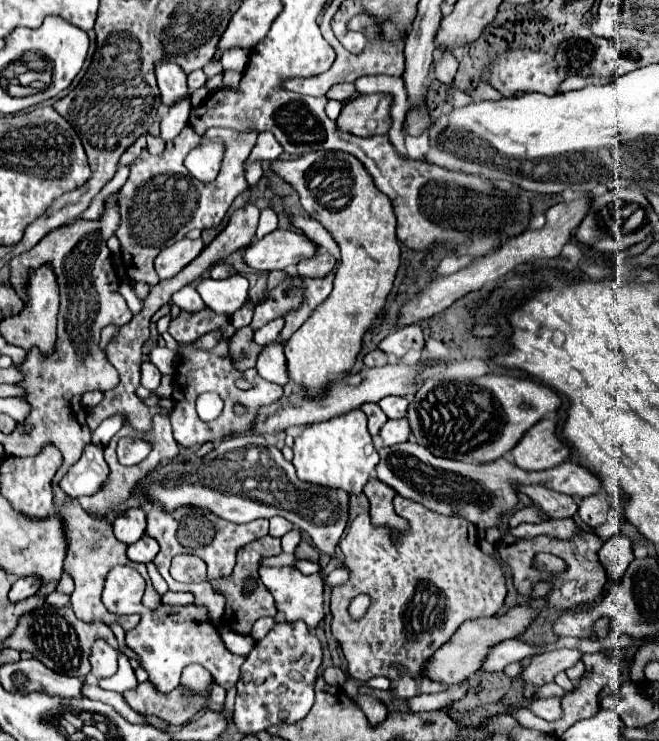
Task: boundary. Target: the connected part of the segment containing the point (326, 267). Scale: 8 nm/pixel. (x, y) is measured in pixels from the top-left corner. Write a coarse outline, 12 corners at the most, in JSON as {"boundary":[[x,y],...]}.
{"boundary":[[319,253],[297,265],[301,277],[323,279],[335,269],[331,253]]}

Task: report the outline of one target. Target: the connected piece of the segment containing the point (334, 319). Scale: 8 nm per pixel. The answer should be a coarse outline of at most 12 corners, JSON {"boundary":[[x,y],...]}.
{"boundary":[[345,151],[271,169],[339,243],[331,295],[285,343],[319,391],[357,361],[399,267],[395,213]]}

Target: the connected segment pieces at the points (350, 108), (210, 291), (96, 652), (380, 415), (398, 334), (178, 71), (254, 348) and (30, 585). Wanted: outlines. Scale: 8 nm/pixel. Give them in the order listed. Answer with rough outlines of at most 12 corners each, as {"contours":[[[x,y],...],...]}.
{"contours":[[[391,93],[359,95],[337,117],[341,131],[385,135]],[[243,275],[205,277],[201,299],[217,315],[233,315],[247,301]],[[105,641],[91,651],[91,675],[105,679],[117,673],[117,651]],[[377,403],[363,405],[369,419],[367,429],[375,437],[383,423],[385,413]],[[417,323],[391,331],[379,343],[387,355],[423,349]],[[157,63],[161,101],[171,107],[189,95],[177,63]],[[241,327],[231,337],[235,369],[255,367],[261,345],[253,329]],[[37,577],[17,579],[9,599],[19,603],[39,589]]]}

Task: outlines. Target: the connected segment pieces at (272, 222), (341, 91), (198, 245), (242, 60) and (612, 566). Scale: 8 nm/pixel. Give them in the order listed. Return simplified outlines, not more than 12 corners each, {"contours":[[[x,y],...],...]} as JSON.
{"contours":[[[269,207],[269,215],[261,215],[257,239],[277,229],[277,213]],[[339,83],[327,91],[329,99],[347,101],[355,93],[353,83]],[[181,239],[155,259],[159,279],[177,275],[203,249],[201,239]],[[229,49],[221,55],[225,71],[243,73],[247,67],[247,49]],[[617,533],[599,549],[599,563],[617,583],[633,561],[631,541]]]}

